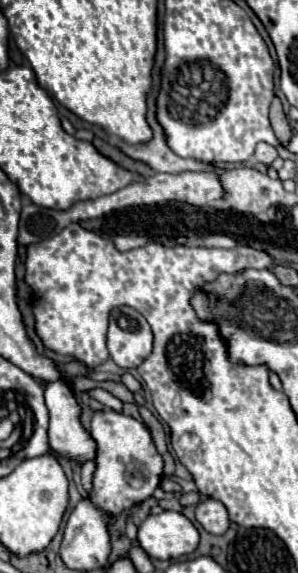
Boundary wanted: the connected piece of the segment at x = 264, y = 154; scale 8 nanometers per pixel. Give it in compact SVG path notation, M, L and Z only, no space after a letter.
M259 143L257 149L255 149L255 159L265 163L265 165L271 165L277 157L279 157L277 149L273 145L269 145L269 143Z

